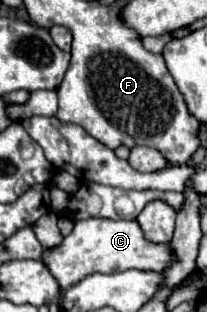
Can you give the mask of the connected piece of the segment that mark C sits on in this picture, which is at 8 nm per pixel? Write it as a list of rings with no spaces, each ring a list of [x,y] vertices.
[[[87,218],[77,220],[73,232],[63,238],[59,246],[43,250],[43,264],[59,282],[61,290],[77,284],[93,272],[121,272],[121,270],[155,270],[171,266],[175,256],[167,244],[153,244],[143,238],[143,232],[135,220],[105,220],[105,218]]]

